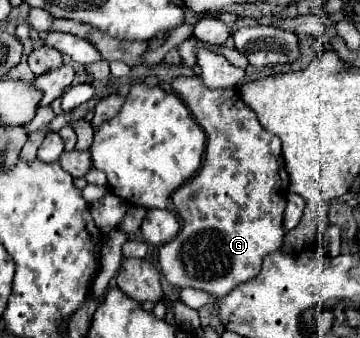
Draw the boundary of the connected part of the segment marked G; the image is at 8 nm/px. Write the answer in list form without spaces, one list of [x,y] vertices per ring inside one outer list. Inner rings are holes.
[[[192,75],[192,77],[176,77],[172,83],[170,83],[172,91],[186,103],[188,111],[192,113],[192,117],[196,119],[196,123],[200,125],[200,129],[204,131],[206,135],[206,151],[204,151],[204,161],[200,165],[200,169],[186,181],[182,183],[174,195],[172,195],[172,203],[174,203],[174,209],[182,221],[182,229],[180,233],[176,235],[176,239],[172,239],[170,243],[164,243],[160,247],[160,253],[158,253],[158,263],[160,263],[160,269],[162,269],[162,275],[166,277],[166,281],[174,287],[194,287],[194,289],[202,289],[206,293],[210,293],[212,297],[224,297],[228,295],[236,285],[244,283],[244,281],[250,281],[256,277],[256,273],[260,273],[262,269],[262,261],[266,255],[278,251],[284,243],[284,237],[286,237],[286,229],[284,229],[284,209],[286,209],[286,197],[288,197],[288,173],[286,173],[286,167],[284,167],[284,159],[282,159],[282,143],[276,135],[272,135],[270,131],[266,131],[258,119],[256,119],[256,113],[250,111],[250,107],[242,101],[240,93],[238,91],[232,91],[232,89],[226,89],[226,91],[216,91],[216,89],[208,89],[200,77]]]

